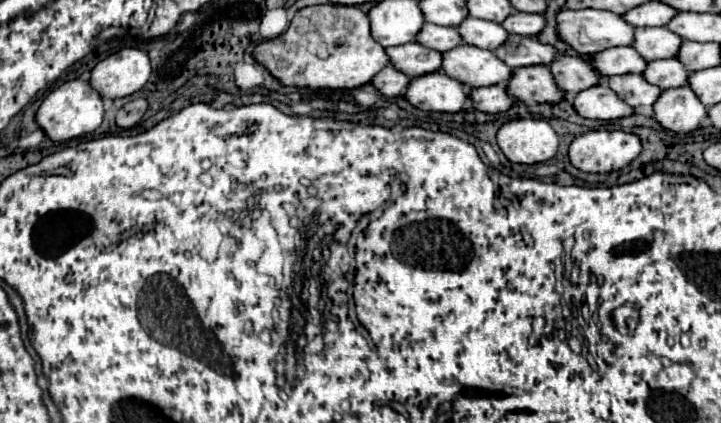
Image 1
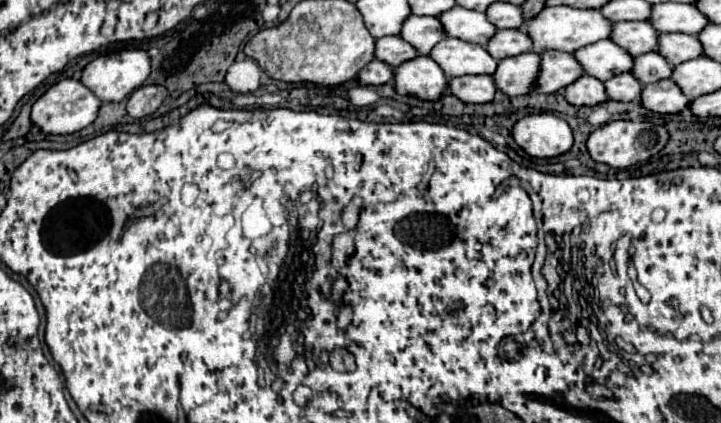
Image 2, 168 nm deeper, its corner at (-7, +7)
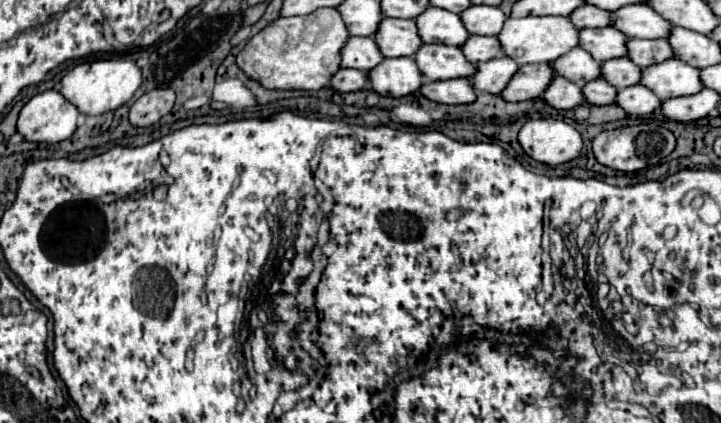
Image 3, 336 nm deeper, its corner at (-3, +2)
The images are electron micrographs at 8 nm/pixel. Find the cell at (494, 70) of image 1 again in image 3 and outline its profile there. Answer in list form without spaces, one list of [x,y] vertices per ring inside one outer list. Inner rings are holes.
[[[423,45],[415,61],[425,81],[471,77],[477,71],[475,63],[471,63],[463,55],[461,47],[451,47],[451,45]]]

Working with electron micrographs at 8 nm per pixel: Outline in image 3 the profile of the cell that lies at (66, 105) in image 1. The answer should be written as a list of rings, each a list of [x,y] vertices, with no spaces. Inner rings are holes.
[[[59,91],[35,95],[19,113],[17,131],[35,143],[59,143],[69,139],[81,119],[81,111]]]

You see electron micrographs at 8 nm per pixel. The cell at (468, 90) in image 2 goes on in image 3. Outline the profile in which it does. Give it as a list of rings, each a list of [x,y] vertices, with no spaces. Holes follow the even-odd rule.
[[[447,79],[447,81],[425,81],[421,95],[443,105],[469,105],[475,103],[477,93],[471,79]]]

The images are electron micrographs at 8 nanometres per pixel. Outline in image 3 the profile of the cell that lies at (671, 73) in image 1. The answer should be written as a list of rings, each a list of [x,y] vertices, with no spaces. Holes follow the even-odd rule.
[[[621,57],[619,61],[605,61],[603,63],[603,77],[611,81],[617,89],[625,89],[631,85],[641,83],[643,69],[635,65],[629,57]]]

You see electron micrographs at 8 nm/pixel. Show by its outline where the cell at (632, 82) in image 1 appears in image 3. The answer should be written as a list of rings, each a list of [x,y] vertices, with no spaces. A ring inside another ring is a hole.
[[[601,77],[599,81],[591,81],[591,85],[585,85],[583,95],[585,95],[585,101],[591,105],[613,105],[617,99],[615,97],[617,89]]]

